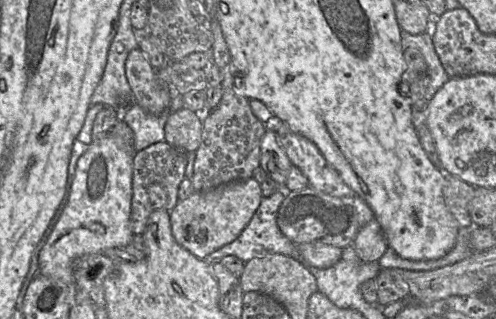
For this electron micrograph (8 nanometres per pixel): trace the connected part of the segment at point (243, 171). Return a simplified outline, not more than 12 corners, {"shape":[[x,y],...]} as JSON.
{"shape":[[216,18],[218,106],[203,120],[191,178],[205,192],[253,176],[267,126],[243,96]]}

